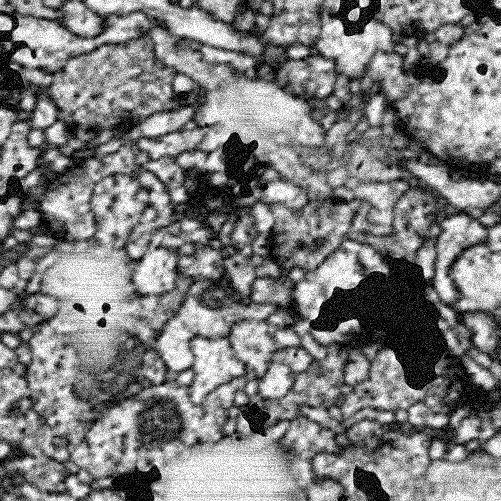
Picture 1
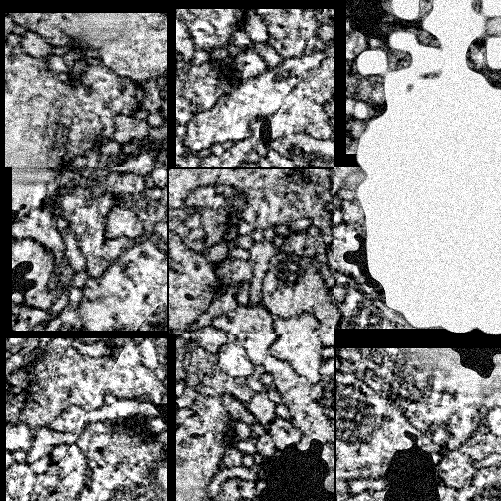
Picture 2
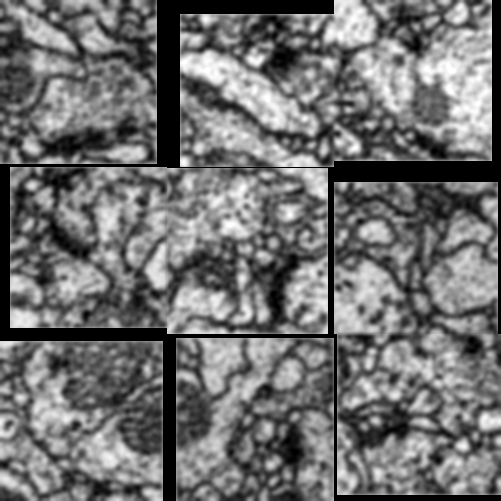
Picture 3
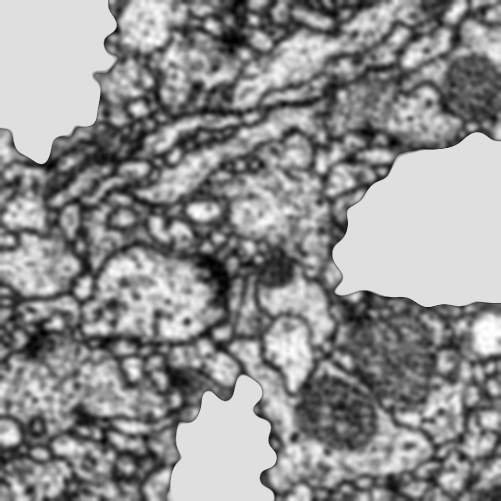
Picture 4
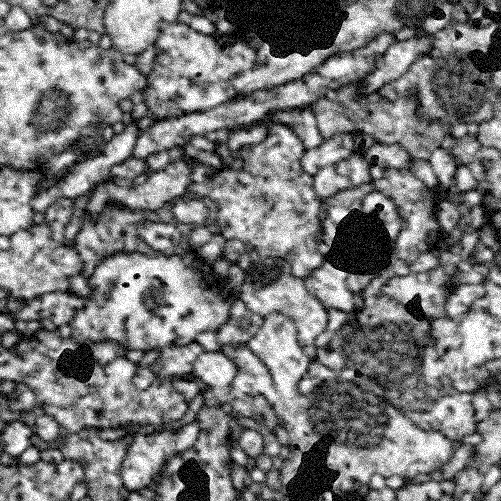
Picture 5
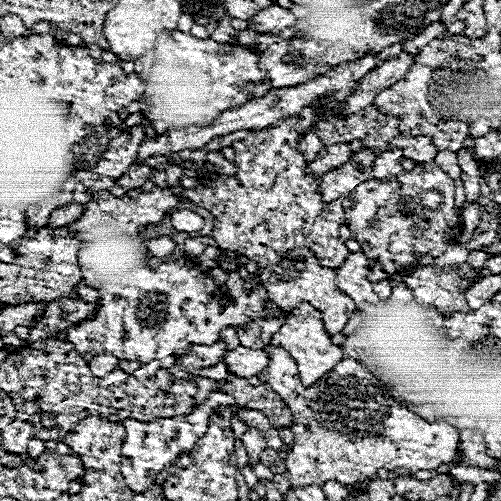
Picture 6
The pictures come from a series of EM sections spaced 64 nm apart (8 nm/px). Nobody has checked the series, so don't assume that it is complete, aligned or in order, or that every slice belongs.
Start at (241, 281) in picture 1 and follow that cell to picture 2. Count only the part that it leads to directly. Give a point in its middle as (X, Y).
(261, 253)

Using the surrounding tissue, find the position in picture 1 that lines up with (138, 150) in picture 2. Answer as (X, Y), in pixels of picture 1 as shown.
(354, 136)

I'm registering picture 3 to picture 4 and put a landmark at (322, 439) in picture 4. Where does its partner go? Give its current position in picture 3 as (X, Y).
(186, 442)

